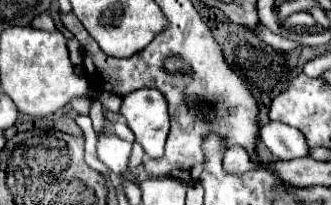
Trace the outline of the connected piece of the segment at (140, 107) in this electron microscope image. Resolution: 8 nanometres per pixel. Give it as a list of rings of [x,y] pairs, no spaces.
[[[138,89],[122,99],[120,115],[134,131],[136,141],[150,157],[164,153],[164,141],[170,129],[166,99],[158,89]]]

